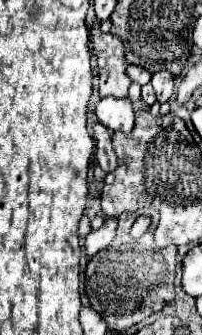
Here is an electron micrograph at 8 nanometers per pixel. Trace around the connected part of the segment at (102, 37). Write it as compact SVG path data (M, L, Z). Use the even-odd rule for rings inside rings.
M95 20L89 26L89 46L93 48L97 56L97 68L99 68L99 94L115 96L115 98L127 98L129 90L129 76L127 76L127 60L123 42L117 40L111 32L101 32L101 20Z

